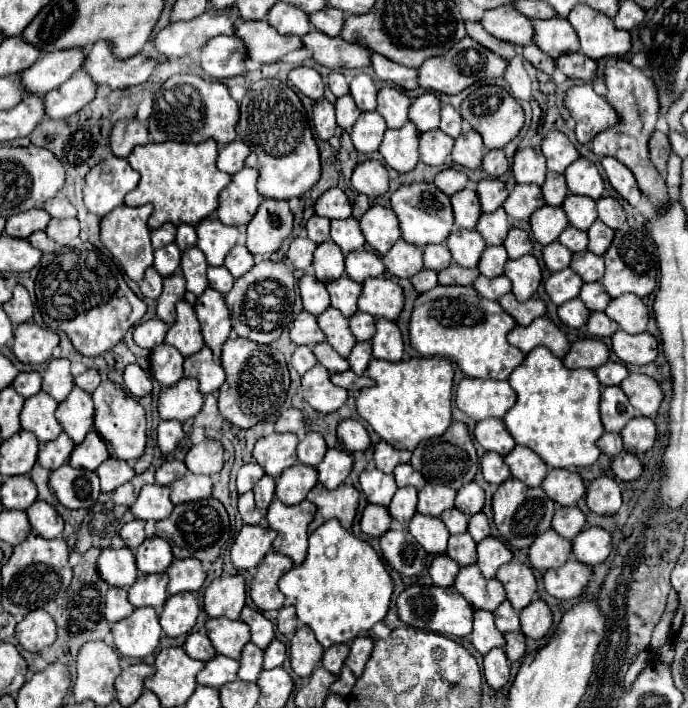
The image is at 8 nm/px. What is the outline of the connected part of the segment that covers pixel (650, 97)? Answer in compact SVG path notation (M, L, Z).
M616 61L614 65L608 65L604 71L604 79L606 79L606 101L618 109L620 115L620 123L608 127L606 131L600 131L594 139L592 139L592 151L596 153L598 159L610 155L616 157L618 161L622 161L632 173L638 187L644 195L648 195L648 199L652 201L652 205L658 209L660 205L668 203L668 191L664 185L664 179L658 175L656 167L652 165L650 157L648 157L648 139L656 127L658 121L658 97L656 97L656 87L650 81L650 77L646 73L642 73L642 69L636 69L632 63L628 61Z

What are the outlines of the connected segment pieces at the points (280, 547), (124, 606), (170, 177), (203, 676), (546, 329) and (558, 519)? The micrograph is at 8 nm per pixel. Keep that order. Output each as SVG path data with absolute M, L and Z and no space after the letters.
M274 499L268 507L268 525L278 533L274 541L274 551L288 555L294 565L306 559L308 551L308 523L314 519L316 507L310 501L298 505L284 505Z
M110 587L106 593L106 619L110 623L116 623L116 621L132 615L132 611L134 611L134 607L128 601L126 589Z
M212 139L200 145L168 141L136 147L130 153L128 163L132 165L132 169L140 173L140 183L134 191L126 195L124 203L130 207L152 203L154 213L148 219L150 229L158 229L168 221L174 225L180 223L196 225L216 211L218 195L230 183L230 175L222 173L216 167L216 157L218 157L218 143Z
M216 655L212 661L206 663L206 667L198 673L196 681L198 685L208 685L208 687L222 687L224 683L236 681L236 673L238 673L238 661L224 657L224 655Z
M548 317L534 319L528 327L516 325L508 333L508 341L510 341L510 345L518 347L522 353L530 353L534 347L544 345L544 347L548 347L560 359L570 349L570 343L566 339L566 335Z
M556 507L552 529L556 529L556 533L566 537L568 541L572 541L584 529L584 525L584 513L578 507Z

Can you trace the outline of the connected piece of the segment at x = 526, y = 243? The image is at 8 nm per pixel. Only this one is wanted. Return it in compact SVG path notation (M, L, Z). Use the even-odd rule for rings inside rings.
M510 229L508 237L504 241L504 247L506 247L510 259L518 259L518 257L522 257L522 255L526 255L526 253L532 251L532 241L530 241L530 237L528 237L526 231L522 231L522 229Z

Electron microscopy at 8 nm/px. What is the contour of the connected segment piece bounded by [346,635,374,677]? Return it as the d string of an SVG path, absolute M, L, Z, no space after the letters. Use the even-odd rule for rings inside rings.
M360 635L360 637L356 637L354 641L352 641L352 649L350 649L350 655L348 655L348 659L346 659L346 665L352 669L352 673L354 673L354 659L356 659L356 677L360 677L362 675L362 671L364 671L364 665L366 665L366 661L368 661L368 657L370 657L370 653L372 653L372 647L374 647L374 641L370 639L370 637L366 637L366 635Z

